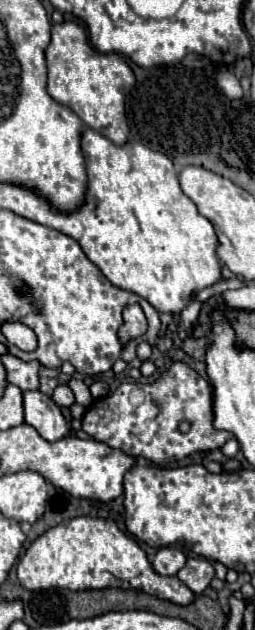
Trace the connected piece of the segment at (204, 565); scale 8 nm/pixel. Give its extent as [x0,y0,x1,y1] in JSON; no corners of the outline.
[178,558,214,594]

